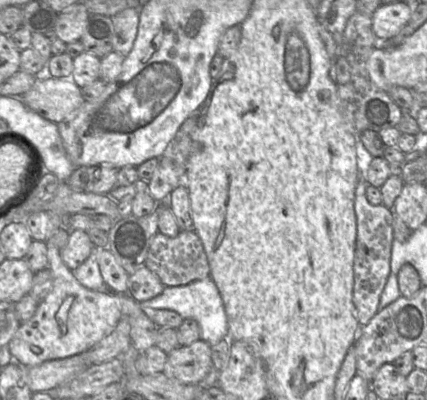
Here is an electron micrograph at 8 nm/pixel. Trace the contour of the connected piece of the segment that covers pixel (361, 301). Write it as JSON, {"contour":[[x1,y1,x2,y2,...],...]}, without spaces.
{"contour":[[360,177,355,190,355,214,357,220,357,236,353,262,354,286,353,303,357,311,357,319,365,326,379,311,379,301,390,274,390,259,393,234,394,211,381,205,369,203,366,195,368,183]]}

